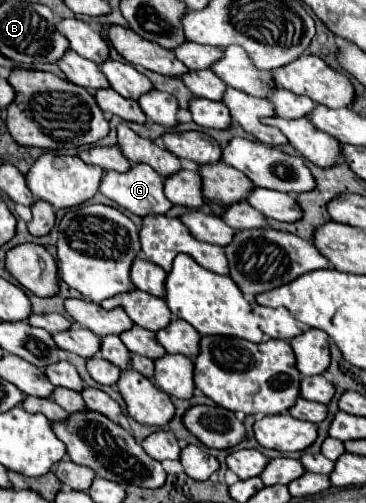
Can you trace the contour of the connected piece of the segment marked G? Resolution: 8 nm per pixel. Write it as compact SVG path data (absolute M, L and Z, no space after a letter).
M132 163L126 173L106 171L100 183L102 195L140 217L148 213L166 213L172 207L162 189L162 177L152 167L140 163Z

